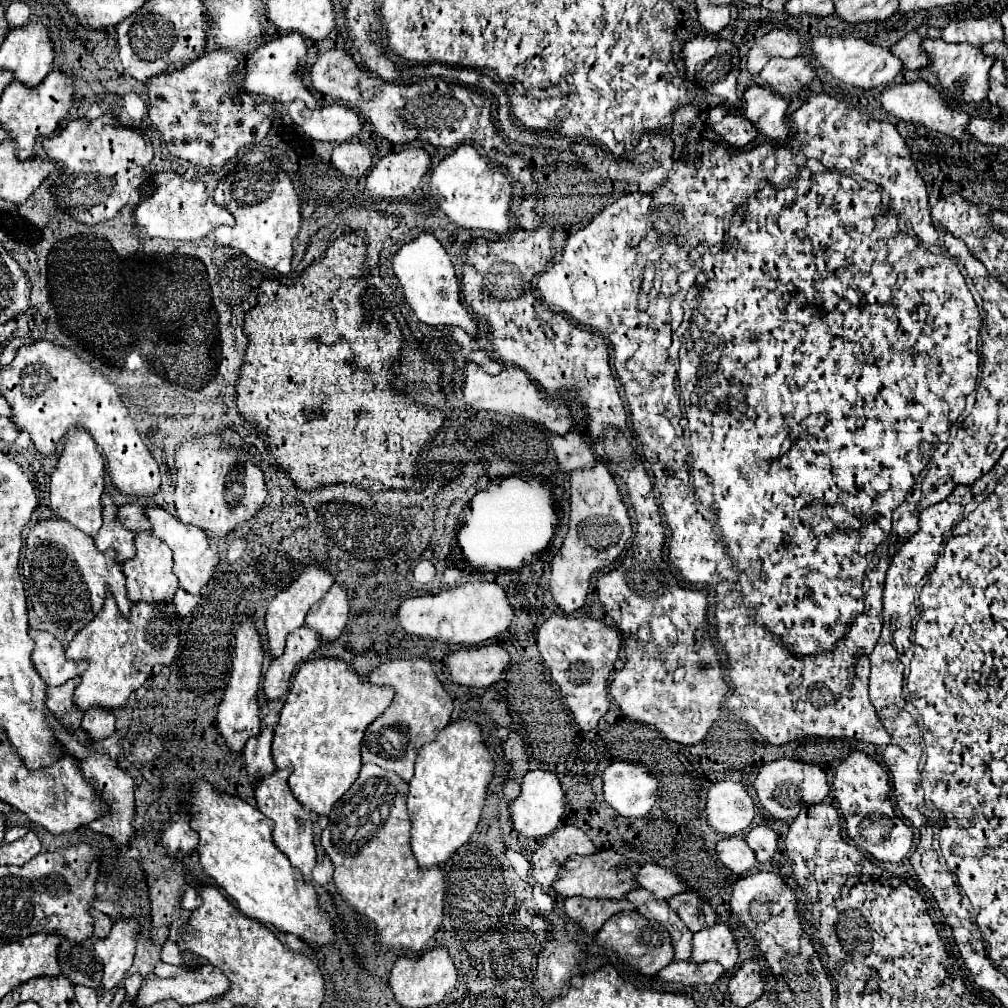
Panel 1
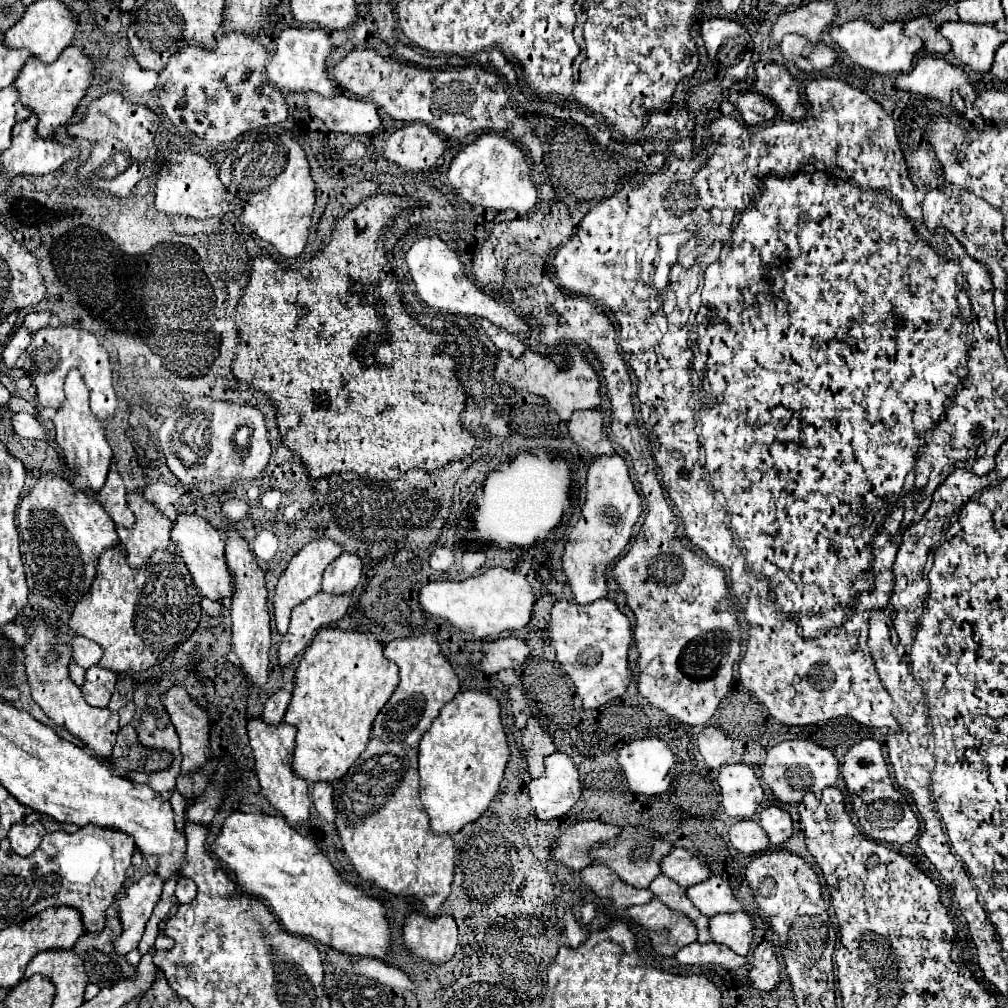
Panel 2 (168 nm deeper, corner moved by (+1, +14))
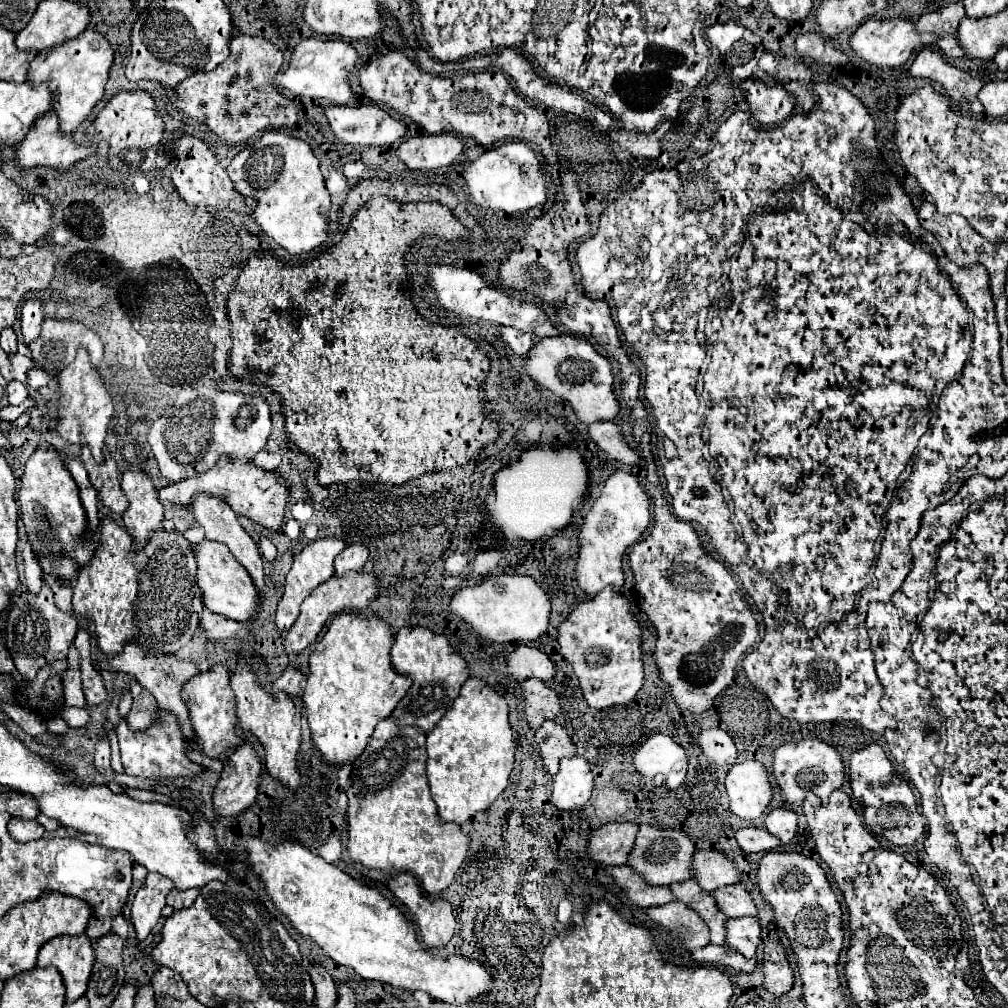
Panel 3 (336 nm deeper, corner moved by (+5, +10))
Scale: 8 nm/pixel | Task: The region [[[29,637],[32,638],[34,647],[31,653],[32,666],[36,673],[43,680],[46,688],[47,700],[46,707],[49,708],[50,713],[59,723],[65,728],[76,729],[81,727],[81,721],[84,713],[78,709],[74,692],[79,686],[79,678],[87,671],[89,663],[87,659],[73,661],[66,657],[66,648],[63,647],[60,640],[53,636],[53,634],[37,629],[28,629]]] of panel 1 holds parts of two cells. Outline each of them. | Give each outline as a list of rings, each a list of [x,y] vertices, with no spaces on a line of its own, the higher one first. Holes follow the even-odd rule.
[[[28,629],[34,647],[31,653],[32,666],[48,687],[57,687],[67,680],[80,678],[87,671],[87,659],[73,661],[66,657],[66,648],[53,634],[37,629]]]
[[[79,678],[67,680],[65,684],[46,688],[46,707],[59,723],[65,728],[76,729],[81,727],[84,713],[78,709],[74,692],[79,686]]]

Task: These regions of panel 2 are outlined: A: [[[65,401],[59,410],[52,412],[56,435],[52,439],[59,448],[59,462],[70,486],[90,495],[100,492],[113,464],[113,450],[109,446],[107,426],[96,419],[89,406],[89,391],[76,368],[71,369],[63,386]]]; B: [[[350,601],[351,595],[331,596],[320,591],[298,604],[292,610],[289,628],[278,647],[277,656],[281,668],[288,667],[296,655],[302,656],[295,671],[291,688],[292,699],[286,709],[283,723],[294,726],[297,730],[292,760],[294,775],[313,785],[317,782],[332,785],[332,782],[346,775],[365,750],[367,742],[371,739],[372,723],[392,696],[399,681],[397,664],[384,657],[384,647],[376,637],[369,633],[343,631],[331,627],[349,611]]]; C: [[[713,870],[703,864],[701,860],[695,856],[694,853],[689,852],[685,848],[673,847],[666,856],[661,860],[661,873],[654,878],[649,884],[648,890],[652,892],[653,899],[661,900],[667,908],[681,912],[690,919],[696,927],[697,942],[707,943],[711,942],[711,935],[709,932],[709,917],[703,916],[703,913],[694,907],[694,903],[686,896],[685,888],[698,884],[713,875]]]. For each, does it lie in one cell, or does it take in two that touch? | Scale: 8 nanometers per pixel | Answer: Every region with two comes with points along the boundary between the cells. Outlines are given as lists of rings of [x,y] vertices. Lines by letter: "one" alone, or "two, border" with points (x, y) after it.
A: one
B: two, border (330, 626), (322, 627), (313, 636), (307, 648), (300, 654)
C: two, border (661, 874), (666, 875), (684, 888)

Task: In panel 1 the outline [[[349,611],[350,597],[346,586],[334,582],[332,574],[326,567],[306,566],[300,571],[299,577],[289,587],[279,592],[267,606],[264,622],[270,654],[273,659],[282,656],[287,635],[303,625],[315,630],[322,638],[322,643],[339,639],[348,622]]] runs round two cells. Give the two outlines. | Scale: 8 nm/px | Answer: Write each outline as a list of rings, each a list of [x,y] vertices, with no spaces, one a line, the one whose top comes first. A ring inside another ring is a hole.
[[[306,566],[289,587],[283,589],[269,602],[264,622],[267,629],[268,650],[270,650],[273,659],[283,655],[287,635],[304,625],[311,606],[323,598],[333,583],[333,576],[330,571],[326,570],[326,567]]]
[[[334,582],[323,598],[311,606],[304,625],[315,630],[322,643],[330,643],[340,638],[348,622],[349,611],[350,597],[346,586]]]

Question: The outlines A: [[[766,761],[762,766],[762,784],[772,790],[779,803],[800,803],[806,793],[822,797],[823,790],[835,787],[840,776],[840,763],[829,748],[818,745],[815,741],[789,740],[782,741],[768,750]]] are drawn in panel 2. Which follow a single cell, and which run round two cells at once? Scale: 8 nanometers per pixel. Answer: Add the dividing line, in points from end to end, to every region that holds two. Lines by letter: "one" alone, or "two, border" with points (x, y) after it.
A: one

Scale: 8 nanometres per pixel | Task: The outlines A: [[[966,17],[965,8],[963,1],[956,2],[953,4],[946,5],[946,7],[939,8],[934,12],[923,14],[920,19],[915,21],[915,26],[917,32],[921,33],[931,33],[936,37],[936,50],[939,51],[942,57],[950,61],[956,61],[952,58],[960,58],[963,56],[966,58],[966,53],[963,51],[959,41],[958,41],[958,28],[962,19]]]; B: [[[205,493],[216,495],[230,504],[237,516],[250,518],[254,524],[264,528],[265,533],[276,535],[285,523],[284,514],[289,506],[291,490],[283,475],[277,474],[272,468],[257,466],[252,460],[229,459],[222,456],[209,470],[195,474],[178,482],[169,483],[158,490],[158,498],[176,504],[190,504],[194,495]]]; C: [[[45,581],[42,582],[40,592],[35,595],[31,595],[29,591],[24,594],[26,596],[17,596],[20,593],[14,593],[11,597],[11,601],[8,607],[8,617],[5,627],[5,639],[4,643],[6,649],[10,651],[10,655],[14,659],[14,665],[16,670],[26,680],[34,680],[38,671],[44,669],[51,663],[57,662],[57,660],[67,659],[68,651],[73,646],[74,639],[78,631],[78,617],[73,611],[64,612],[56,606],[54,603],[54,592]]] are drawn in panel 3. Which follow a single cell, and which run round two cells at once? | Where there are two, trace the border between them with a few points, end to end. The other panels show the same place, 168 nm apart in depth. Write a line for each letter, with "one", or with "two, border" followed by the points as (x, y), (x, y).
A: one
B: one
C: one

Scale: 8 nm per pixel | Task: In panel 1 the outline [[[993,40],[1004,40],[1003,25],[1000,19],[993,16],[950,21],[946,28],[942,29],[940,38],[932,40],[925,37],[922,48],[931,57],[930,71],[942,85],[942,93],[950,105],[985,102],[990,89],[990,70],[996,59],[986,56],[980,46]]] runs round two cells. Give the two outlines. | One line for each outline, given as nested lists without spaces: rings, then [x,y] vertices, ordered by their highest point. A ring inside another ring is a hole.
[[[993,16],[971,17],[950,21],[946,28],[942,29],[940,38],[950,43],[966,42],[980,47],[993,40],[1004,40],[1004,28],[1000,19]]]
[[[925,37],[922,48],[931,57],[930,71],[942,85],[942,93],[950,105],[985,102],[990,89],[990,70],[996,61],[993,56],[986,56],[981,47],[971,46],[966,42],[950,43],[942,38],[932,40]]]

